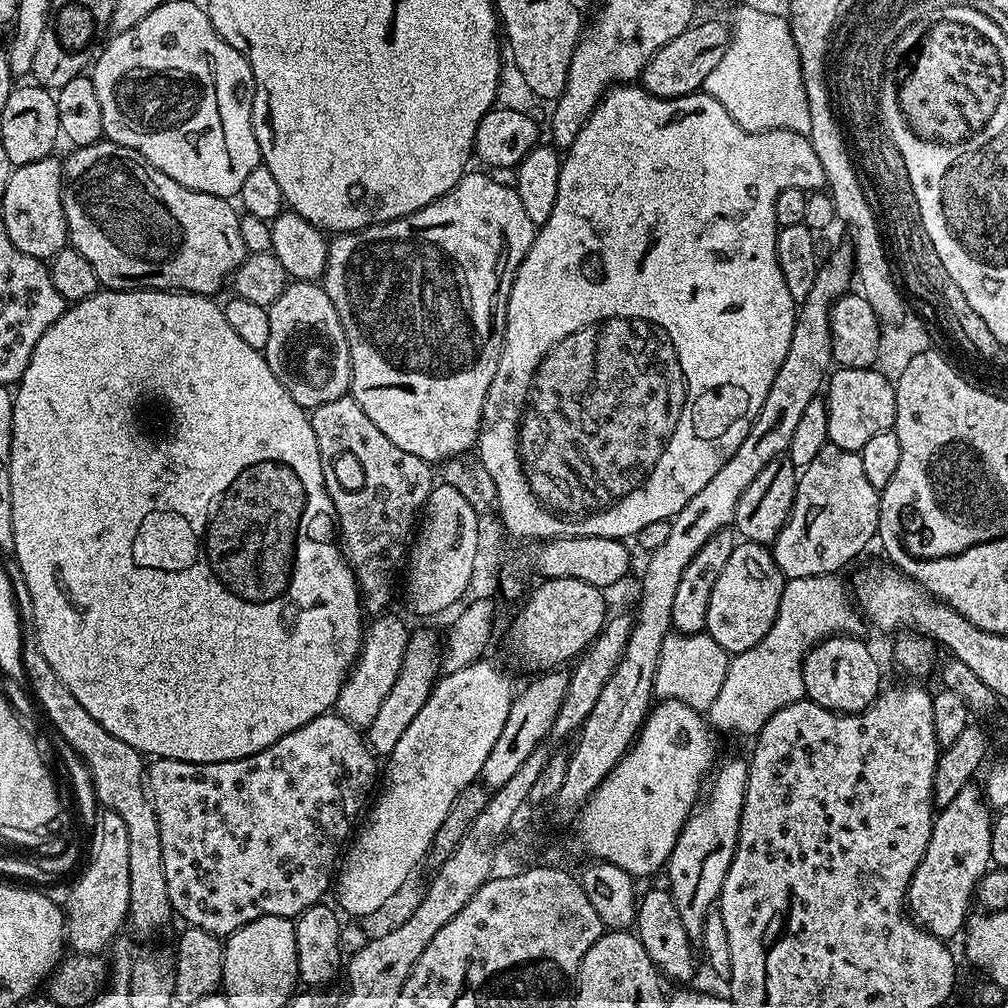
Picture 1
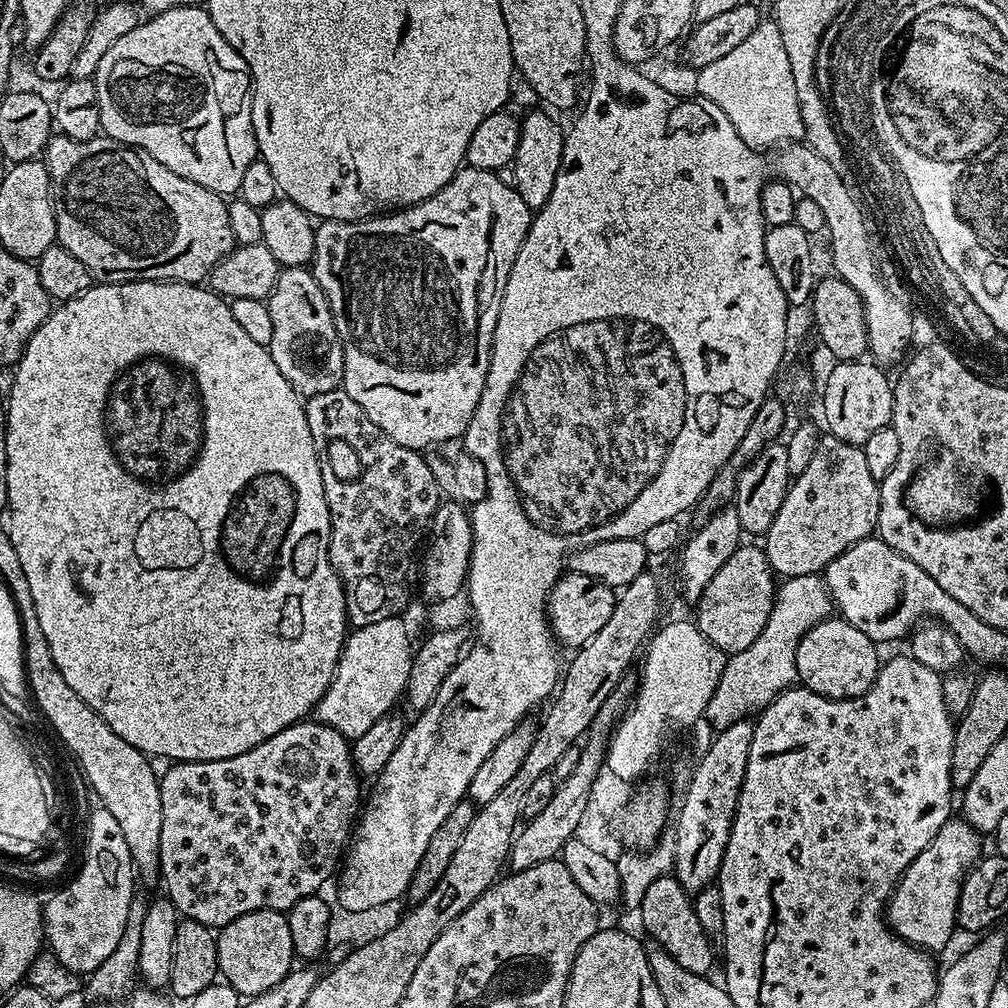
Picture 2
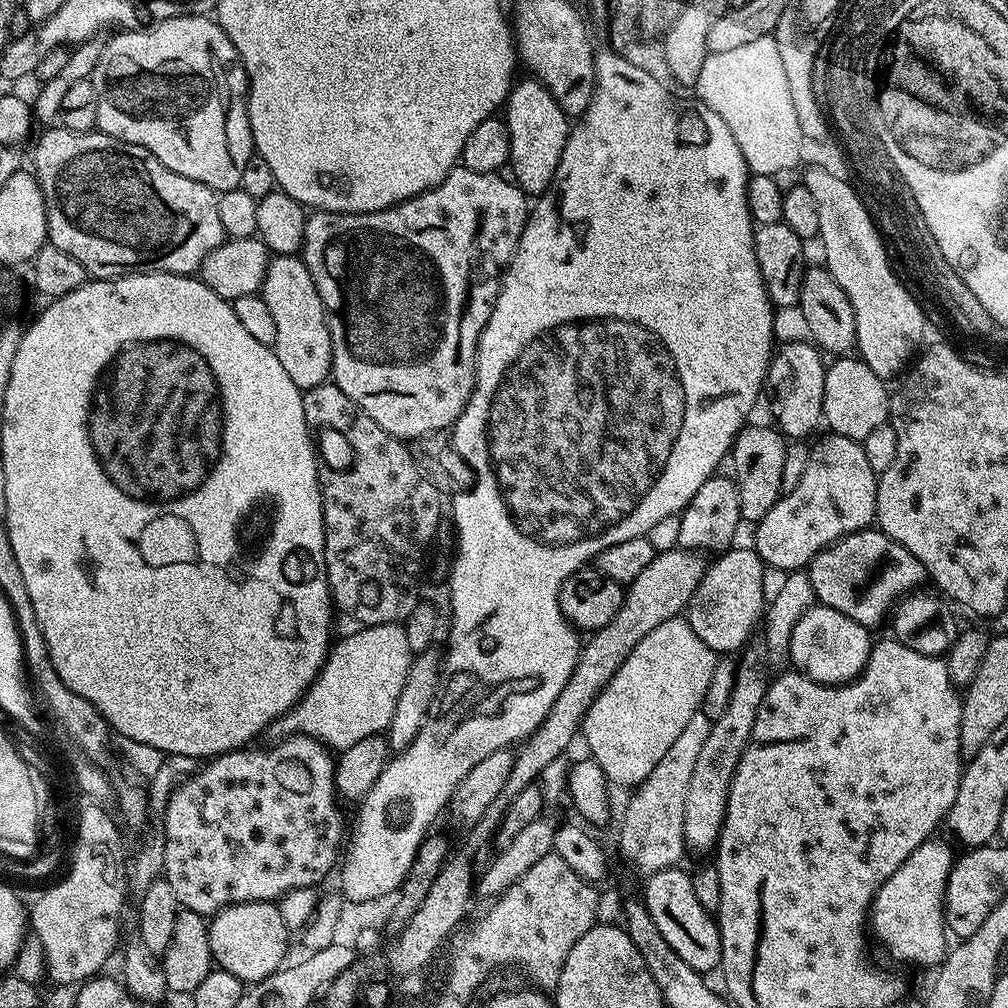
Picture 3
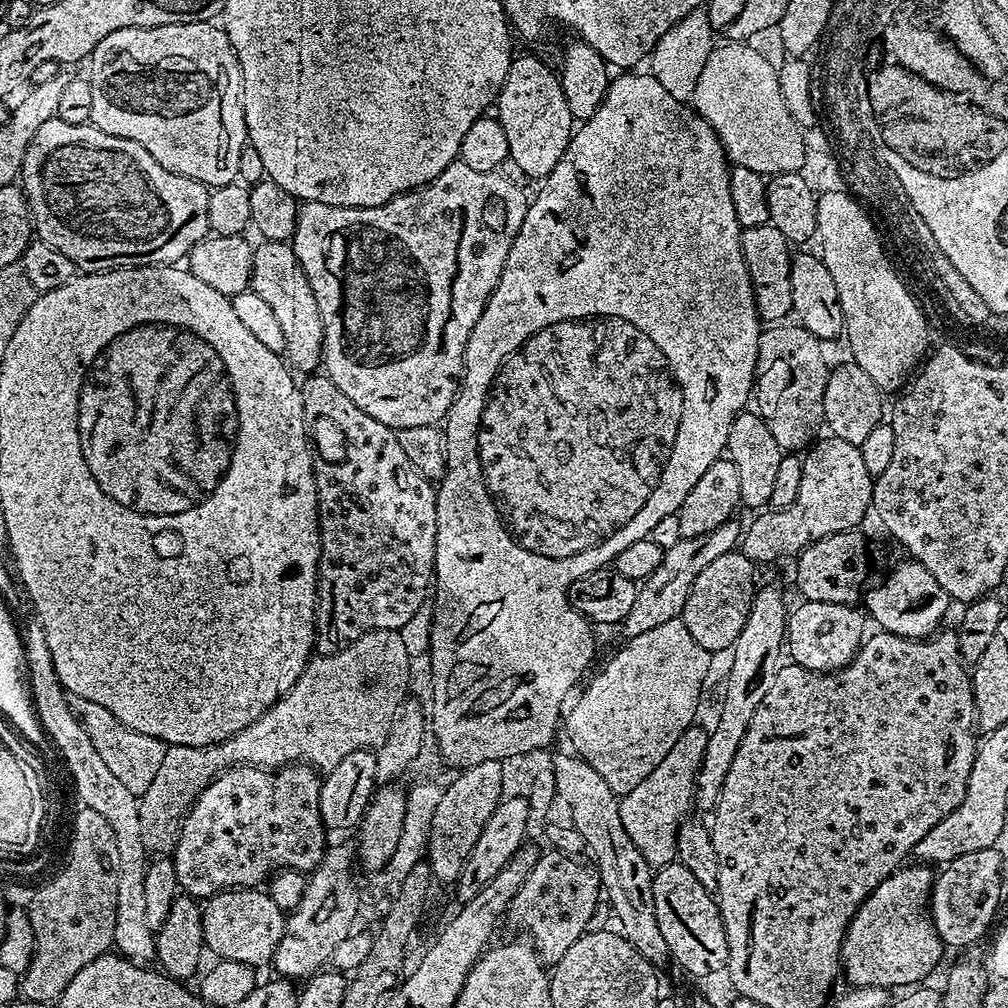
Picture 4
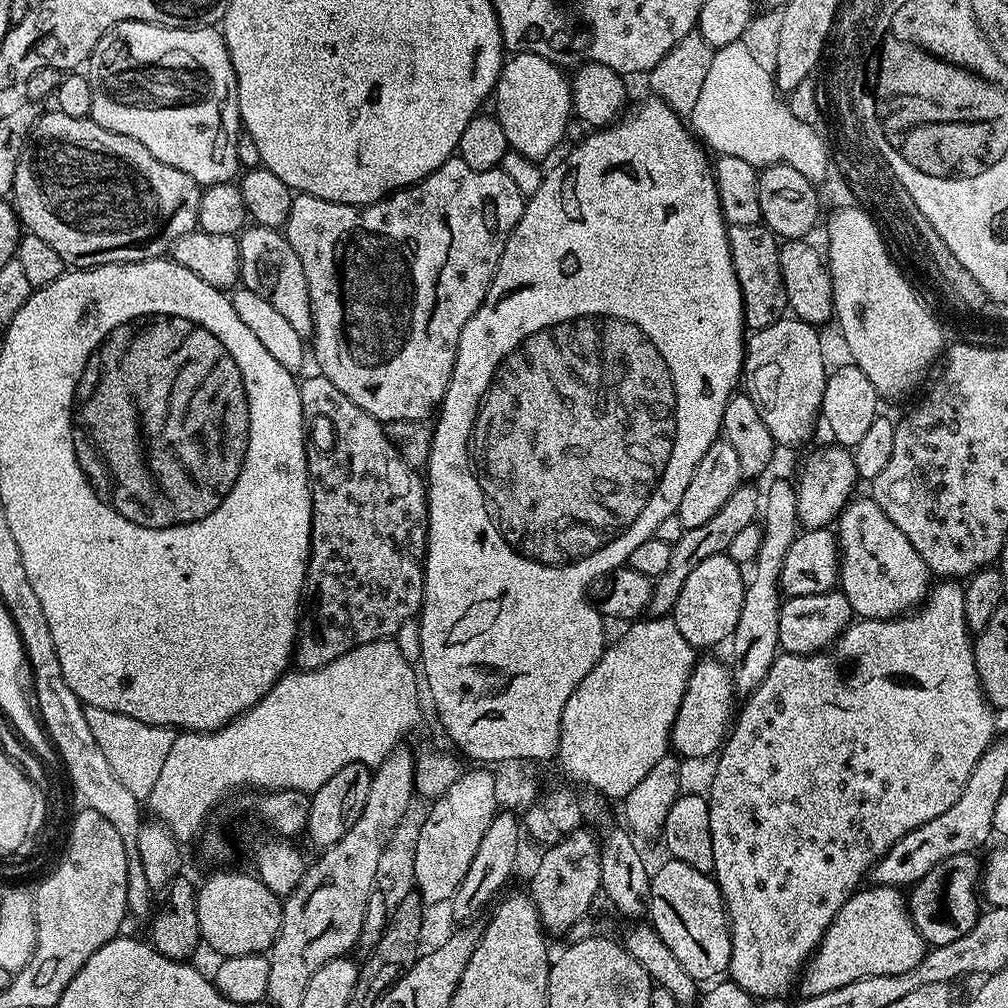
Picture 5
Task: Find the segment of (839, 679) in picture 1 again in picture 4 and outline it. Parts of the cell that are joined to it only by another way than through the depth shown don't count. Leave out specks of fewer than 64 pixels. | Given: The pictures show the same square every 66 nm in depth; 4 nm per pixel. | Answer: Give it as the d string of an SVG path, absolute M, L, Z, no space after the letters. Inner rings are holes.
M813 600L800 602L797 608L793 607L789 611L788 623L784 625L784 643L786 645L787 659L793 664L815 672L833 672L839 668L845 668L856 657L856 652L865 639L864 620L866 624L865 613L859 607L851 604L814 602Z

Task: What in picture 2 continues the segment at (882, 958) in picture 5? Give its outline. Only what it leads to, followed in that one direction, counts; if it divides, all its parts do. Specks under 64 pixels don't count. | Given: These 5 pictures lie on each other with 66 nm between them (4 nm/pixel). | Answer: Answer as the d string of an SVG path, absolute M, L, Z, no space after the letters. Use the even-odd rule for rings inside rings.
M949 818L938 830L938 834L910 862L910 866L896 884L886 905L886 919L889 928L896 935L910 942L916 948L923 948L937 954L952 940L952 931L957 931L956 911L959 908L960 887L964 877L982 856L981 833L977 832L963 818Z

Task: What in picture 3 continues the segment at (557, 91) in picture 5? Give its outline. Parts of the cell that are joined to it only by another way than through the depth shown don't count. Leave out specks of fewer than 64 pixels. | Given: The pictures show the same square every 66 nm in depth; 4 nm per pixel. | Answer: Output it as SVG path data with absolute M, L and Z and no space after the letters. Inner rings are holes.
M535 78L517 79L512 85L506 101L506 123L510 134L510 154L508 163L514 170L515 185L529 197L539 197L556 179L558 162L562 158L562 150L566 150L566 142L570 131L570 118L554 102L550 90Z

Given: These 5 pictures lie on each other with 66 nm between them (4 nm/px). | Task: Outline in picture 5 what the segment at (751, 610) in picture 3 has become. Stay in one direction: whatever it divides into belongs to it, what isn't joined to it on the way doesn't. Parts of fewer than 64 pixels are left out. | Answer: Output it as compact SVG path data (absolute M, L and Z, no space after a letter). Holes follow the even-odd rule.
M721 554L714 558L706 558L686 578L686 586L682 586L682 594L673 606L670 619L678 626L682 638L690 642L697 650L712 648L729 639L732 631L738 626L738 616L742 614L742 598L746 587L746 576L743 576L741 565Z

